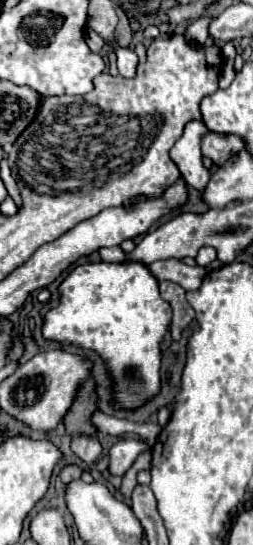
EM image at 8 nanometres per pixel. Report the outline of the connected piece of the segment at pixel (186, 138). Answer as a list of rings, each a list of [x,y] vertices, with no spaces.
[[[191,119],[185,125],[183,135],[177,139],[177,143],[169,151],[173,163],[181,171],[181,177],[189,185],[193,185],[197,191],[201,191],[209,181],[209,171],[205,169],[203,155],[201,155],[201,139],[205,131],[207,127],[199,119]]]

